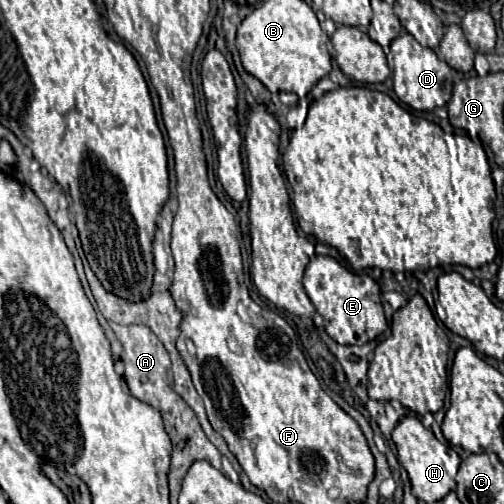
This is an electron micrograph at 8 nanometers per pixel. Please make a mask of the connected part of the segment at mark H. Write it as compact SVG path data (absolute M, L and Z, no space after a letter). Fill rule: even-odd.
M417 417L401 419L393 429L393 441L397 445L399 463L405 467L409 475L411 493L417 499L425 503L433 503L443 499L449 491L455 491L455 475L461 464L459 455L448 444L439 443L433 431L423 427L423 423Z

